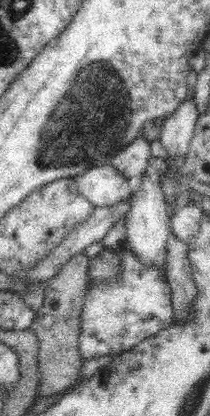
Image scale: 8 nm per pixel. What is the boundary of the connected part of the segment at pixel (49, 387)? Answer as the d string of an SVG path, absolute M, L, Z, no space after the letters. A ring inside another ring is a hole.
M85 252L74 255L63 267L47 281L47 290L42 307L36 312L36 317L30 329L36 334L38 345L38 369L41 375L39 395L51 397L63 393L67 387L76 383L84 361L79 354L78 341L81 329L81 312L84 305L84 295L88 291L90 259ZM44 315L53 317L53 325L43 325L38 318Z

